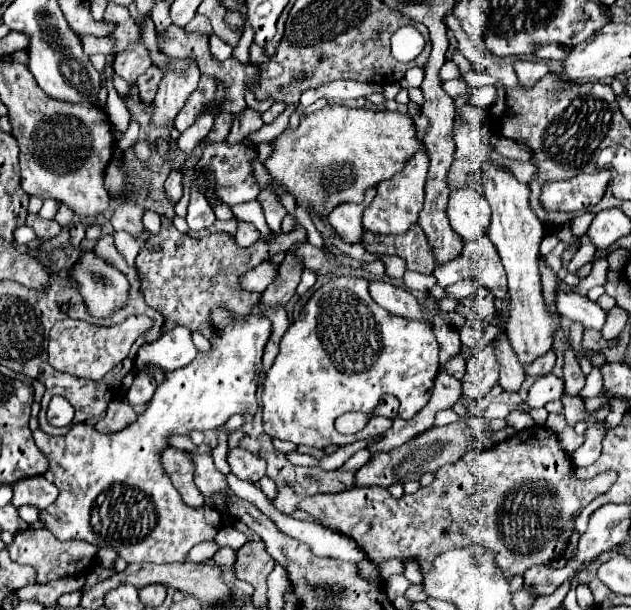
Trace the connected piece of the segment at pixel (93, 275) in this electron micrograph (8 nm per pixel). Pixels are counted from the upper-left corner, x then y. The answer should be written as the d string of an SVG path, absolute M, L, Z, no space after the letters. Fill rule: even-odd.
M83 249L79 259L73 263L73 279L77 279L83 303L85 303L91 317L107 319L115 311L123 309L129 301L129 287L131 285L129 285L127 277L119 269L113 269L113 265L109 265L99 255L93 255L93 249Z

